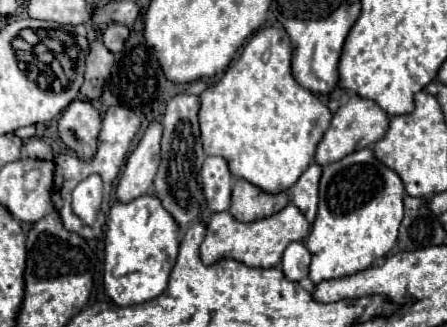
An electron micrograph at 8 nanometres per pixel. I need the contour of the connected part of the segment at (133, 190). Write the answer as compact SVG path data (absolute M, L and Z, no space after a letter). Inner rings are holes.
M152 122L144 132L142 140L138 142L136 150L128 156L126 168L116 186L116 200L118 202L132 202L142 194L150 192L154 174L158 170L158 150L160 150L162 126Z

